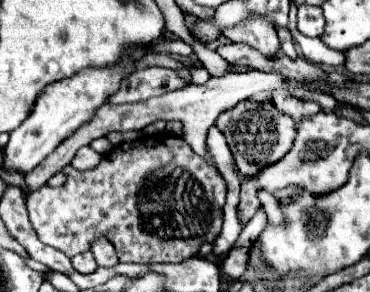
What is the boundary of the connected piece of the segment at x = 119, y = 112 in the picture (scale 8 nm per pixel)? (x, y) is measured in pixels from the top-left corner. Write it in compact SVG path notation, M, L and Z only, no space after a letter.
M248 69L244 73L228 73L222 77L210 77L204 85L188 85L182 87L178 91L172 91L168 95L160 95L156 99L148 99L144 103L124 103L124 105L104 105L100 107L100 111L96 111L96 115L92 117L92 123L84 123L84 127L80 127L80 131L74 131L68 139L64 139L64 143L60 143L60 147L56 147L56 151L52 151L52 155L48 155L48 159L44 159L40 163L40 167L36 167L36 171L28 171L28 175L24 175L26 185L30 187L30 191L36 191L38 187L42 187L54 173L62 171L66 165L70 165L72 157L76 155L76 151L84 145L90 145L94 139L106 137L112 131L142 131L146 125L164 119L164 121L180 121L182 123L182 137L190 141L190 147L202 155L206 161L210 161L210 155L206 151L206 133L208 129L214 125L214 121L218 119L220 113L228 111L230 107L234 107L238 101L244 101L248 97L254 97L258 93L264 91L278 91L278 89L310 89L314 83L324 83L328 87L348 87L348 83L352 81L350 73L340 73L340 71L330 71L324 73L320 79L302 79L302 81L290 81L278 73L266 73L266 71L258 71L258 69Z

